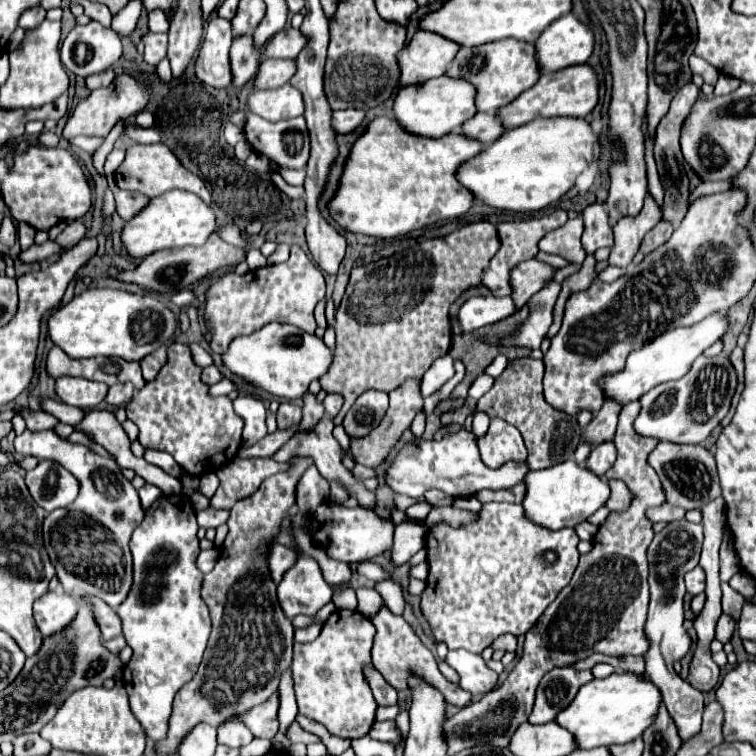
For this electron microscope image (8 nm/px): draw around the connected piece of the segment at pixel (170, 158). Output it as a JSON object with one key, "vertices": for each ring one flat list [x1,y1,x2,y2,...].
{"vertices":[[154,143,154,145,132,145,126,149,126,159,116,171,116,185,126,191,136,191,150,197,162,195,164,191,170,189,184,189,190,193,196,193,204,203,210,203,210,191,206,189,204,181,190,173,188,169,182,167,182,163,176,159,176,155,164,145,164,143]]}

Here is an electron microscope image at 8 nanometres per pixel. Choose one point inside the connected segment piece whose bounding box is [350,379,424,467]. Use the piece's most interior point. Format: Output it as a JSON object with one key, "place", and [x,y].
{"place":[405,402]}

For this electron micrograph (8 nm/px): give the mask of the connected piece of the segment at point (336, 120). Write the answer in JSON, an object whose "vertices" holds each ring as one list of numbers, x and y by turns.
{"vertices":[[344,109,344,111,332,111,332,127,336,127,338,133,350,133,354,131,364,119,364,111,360,109]]}

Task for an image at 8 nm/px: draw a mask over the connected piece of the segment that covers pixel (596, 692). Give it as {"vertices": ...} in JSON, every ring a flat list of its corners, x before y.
{"vertices":[[626,671,626,673,612,673,612,675,606,677,606,679,592,679,590,683,586,683,586,685,580,687,580,691,576,693,576,699,574,699,566,709,562,709,562,711,556,715,554,721,560,723,560,727,568,729,572,735,576,735,576,745,578,745,578,749,610,747,610,745,620,745,620,743,634,741,634,739,640,737,642,731,654,721,656,711,658,711,658,705,660,705,660,701,662,701,662,695,660,695,658,687,654,687,648,677,646,677,646,681,642,681,642,679,638,679,638,677,644,677,644,675]]}

